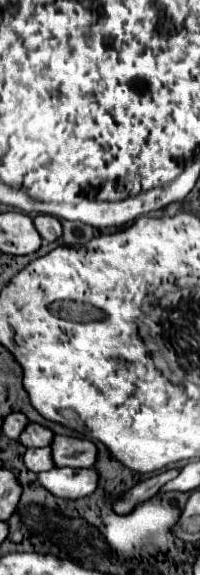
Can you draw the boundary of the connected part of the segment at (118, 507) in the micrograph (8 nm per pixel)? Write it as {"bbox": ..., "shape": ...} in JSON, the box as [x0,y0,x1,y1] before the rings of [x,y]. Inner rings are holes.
{"bbox":[113,469,181,515],"shape":[[[167,469],[167,471],[159,473],[159,475],[153,475],[151,479],[143,481],[143,483],[137,483],[121,501],[115,501],[115,503],[113,503],[113,509],[115,509],[117,513],[121,513],[121,515],[123,515],[123,513],[129,513],[137,503],[143,503],[143,501],[155,497],[155,495],[161,491],[161,487],[163,487],[167,481],[175,479],[179,473],[181,473],[181,469]]]}

